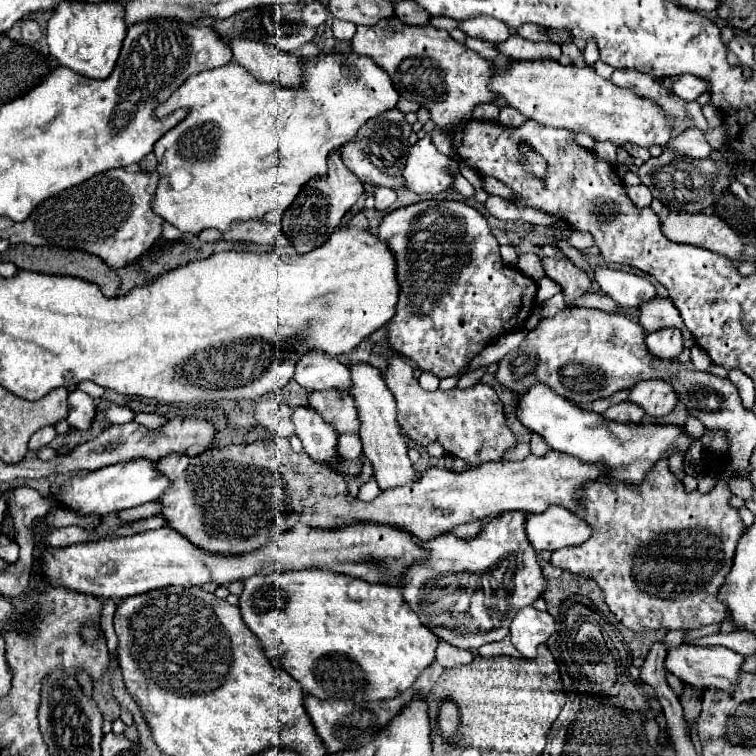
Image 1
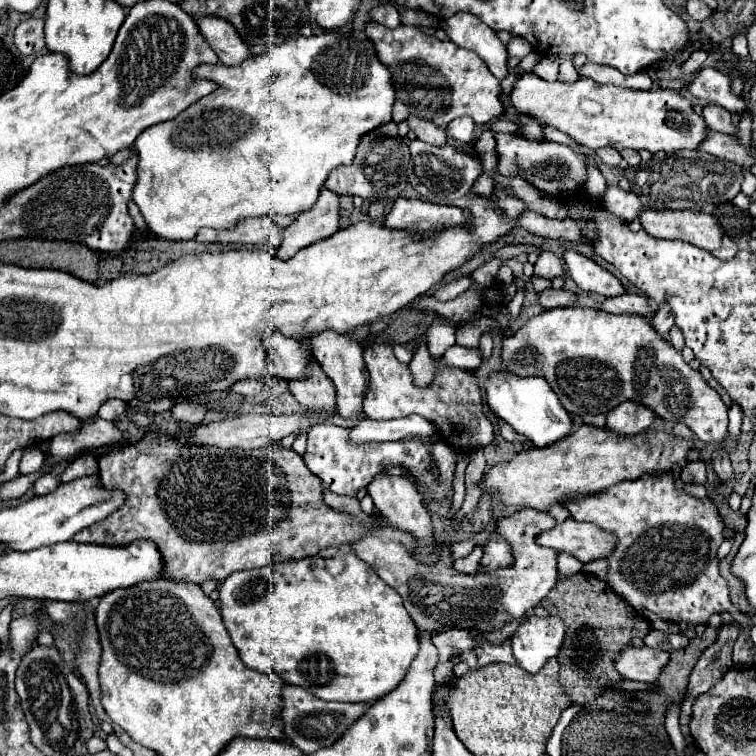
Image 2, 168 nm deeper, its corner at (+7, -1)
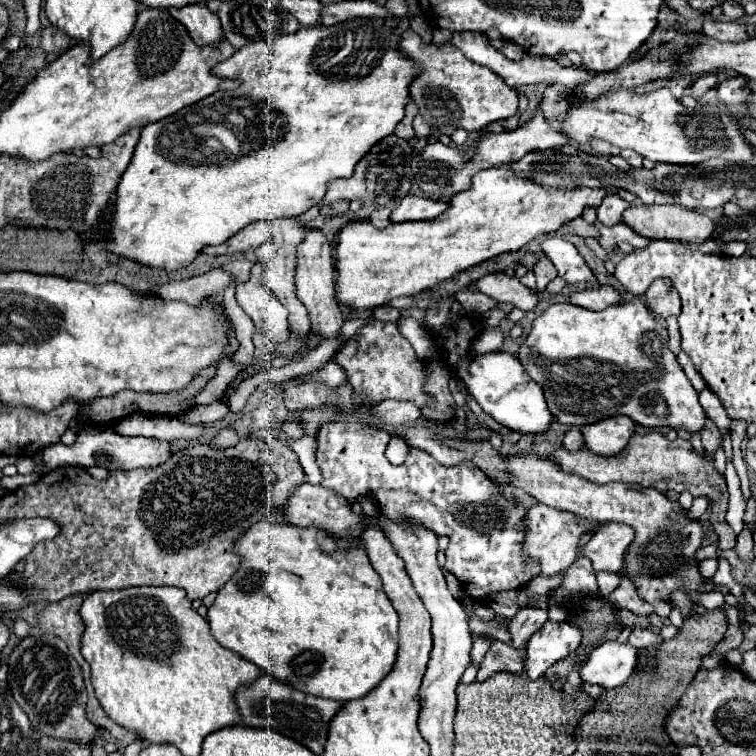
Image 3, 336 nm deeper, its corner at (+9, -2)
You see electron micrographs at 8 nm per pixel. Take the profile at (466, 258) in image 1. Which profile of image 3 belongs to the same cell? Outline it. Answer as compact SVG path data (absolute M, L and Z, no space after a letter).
M405 196L401 204L391 212L391 222L409 222L409 220L431 220L441 216L449 206L445 202L435 202L419 196Z

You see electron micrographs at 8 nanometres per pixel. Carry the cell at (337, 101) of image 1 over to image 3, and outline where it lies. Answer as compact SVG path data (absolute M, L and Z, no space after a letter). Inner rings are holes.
M359 18L359 20L347 20L341 22L337 26L329 26L329 28L301 28L295 34L289 36L281 36L279 40L275 40L273 44L267 42L257 42L257 44L249 44L241 50L237 50L231 58L227 58L225 62L217 64L213 68L213 72L217 72L217 76L221 78L231 78L231 80L239 80L243 84L243 96L241 92L235 90L225 90L225 92L215 92L191 106L185 108L185 112L189 112L189 116L181 116L181 110L175 112L173 116L161 118L153 124L147 124L141 128L141 138L139 144L136 145L133 158L129 168L125 170L121 184L117 186L117 204L115 204L115 216L111 222L111 246L115 254L137 260L141 264L149 264L155 268L165 268L165 270L179 270L183 266L187 266L189 262L195 260L195 256L203 250L203 246L207 244L223 244L225 240L229 240L233 234L237 234L241 228L245 228L247 224L255 222L255 220L277 220L277 218L289 218L289 216L299 216L305 210L309 210L313 204L317 204L325 190L327 190L327 182L333 178L349 178L353 174L355 164L361 160L361 156L365 156L365 152L369 152L369 148L373 144L377 144L381 138L393 134L395 126L403 120L405 116L405 104L409 100L409 84L411 80L417 76L417 66L399 52L399 24L393 18L383 18L383 20L373 20L371 18ZM357 34L357 38L355 38ZM245 96L253 96L245 98ZM267 102L267 104L261 104ZM271 106L271 108L269 108ZM275 112L281 112L275 114ZM285 116L285 120L283 120ZM247 126L249 126L249 144L241 142L239 138L247 138ZM235 140L239 142L239 148L233 146ZM233 146L233 160L215 160L219 158L219 150L223 148L231 148ZM211 156L213 160L193 160L193 158L205 158Z

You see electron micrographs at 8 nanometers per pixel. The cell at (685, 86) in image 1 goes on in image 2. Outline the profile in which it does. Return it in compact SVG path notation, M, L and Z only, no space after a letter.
M715 69L697 71L693 75L693 81L687 85L687 89L695 99L715 103L715 105L727 109L729 113L745 115L749 111L747 99L731 93L731 81L721 71L715 71Z

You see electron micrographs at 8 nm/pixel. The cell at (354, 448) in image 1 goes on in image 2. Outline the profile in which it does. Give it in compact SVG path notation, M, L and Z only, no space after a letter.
M421 415L391 419L391 421L371 421L363 419L351 429L353 443L373 443L373 441L405 441L405 439L427 439L435 435L431 421Z

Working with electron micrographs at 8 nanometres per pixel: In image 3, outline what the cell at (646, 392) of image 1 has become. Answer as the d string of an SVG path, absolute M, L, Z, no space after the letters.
M611 416L609 420L599 420L597 424L589 424L581 428L585 446L601 456L619 454L635 432L633 420L629 416Z

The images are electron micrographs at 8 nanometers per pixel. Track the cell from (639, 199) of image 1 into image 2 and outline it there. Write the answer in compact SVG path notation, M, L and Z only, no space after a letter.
M609 187L601 199L603 209L607 209L613 217L619 217L623 221L631 221L641 211L641 201L635 193L627 193L619 187Z

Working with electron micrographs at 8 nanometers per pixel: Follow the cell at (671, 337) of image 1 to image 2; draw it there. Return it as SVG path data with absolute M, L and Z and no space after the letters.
M667 303L659 305L659 309L657 309L657 311L655 311L655 315L651 317L651 323L653 323L655 331L659 331L659 335L661 335L661 337L667 337L667 333L669 333L669 329L671 329L671 325L675 323L675 317L673 317L673 313L671 313L671 309L669 309L669 305L667 305Z

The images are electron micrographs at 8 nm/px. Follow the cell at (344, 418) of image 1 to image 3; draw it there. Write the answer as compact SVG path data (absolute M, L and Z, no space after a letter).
M279 218L271 222L271 236L267 242L257 250L257 256L261 264L265 266L265 282L277 296L277 300L289 310L289 330L291 336L297 340L297 352L295 352L295 362L301 362L309 356L309 332L303 332L303 326L309 326L309 316L305 306L297 300L295 296L295 250L297 244L303 240L303 226L299 226L293 218Z

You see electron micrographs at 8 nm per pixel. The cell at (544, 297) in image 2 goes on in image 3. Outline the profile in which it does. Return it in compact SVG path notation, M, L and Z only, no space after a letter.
M491 272L477 280L477 288L497 302L513 304L521 310L533 310L539 304L535 290L523 286L517 278L509 278L505 272Z

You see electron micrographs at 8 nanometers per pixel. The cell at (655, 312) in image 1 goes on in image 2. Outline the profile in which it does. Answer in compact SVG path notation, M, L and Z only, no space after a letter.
M623 293L619 297L607 297L599 303L597 309L607 311L607 313L639 313L643 317L651 317L647 297L637 295L637 293Z

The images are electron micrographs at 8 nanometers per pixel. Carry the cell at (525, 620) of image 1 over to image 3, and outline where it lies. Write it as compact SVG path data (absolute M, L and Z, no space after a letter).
M545 622L527 642L525 674L539 678L555 662L569 656L581 644L581 630L571 622Z

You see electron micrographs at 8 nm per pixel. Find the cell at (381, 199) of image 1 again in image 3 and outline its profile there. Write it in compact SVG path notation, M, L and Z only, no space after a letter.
M377 208L377 210L371 214L369 222L371 222L373 226L377 226L377 228L385 228L385 226L391 224L389 216L391 216L391 210L389 210L389 208Z

